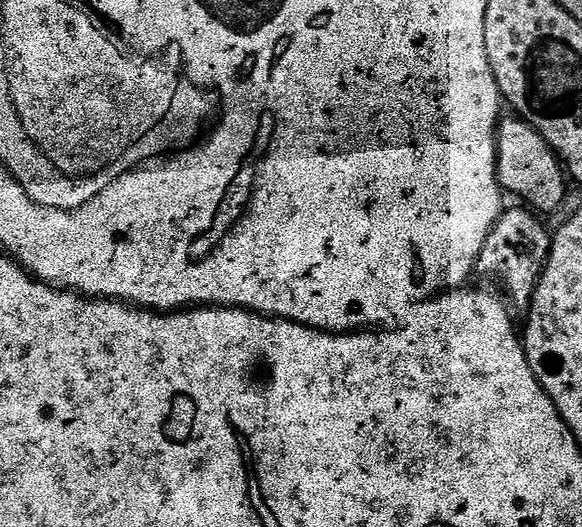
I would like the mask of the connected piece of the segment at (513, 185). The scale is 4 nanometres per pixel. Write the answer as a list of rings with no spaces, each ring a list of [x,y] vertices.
[[[519,117],[501,118],[496,128],[496,179],[505,192],[517,195],[529,208],[540,213],[559,209],[566,194],[566,171],[556,152],[530,124]]]

